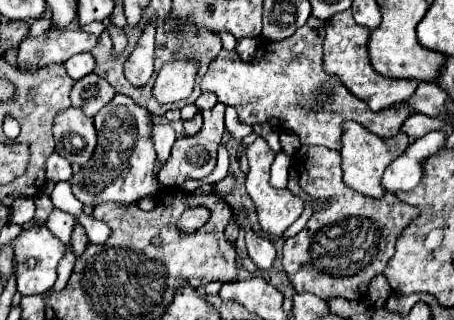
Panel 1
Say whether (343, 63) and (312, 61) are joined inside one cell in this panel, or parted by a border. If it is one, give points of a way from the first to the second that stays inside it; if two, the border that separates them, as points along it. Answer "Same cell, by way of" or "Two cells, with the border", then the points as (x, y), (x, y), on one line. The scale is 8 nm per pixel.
Two cells, with the border (325, 22), (322, 57), (325, 74), (337, 78), (348, 91), (352, 92), (352, 95), (365, 101), (372, 110)

